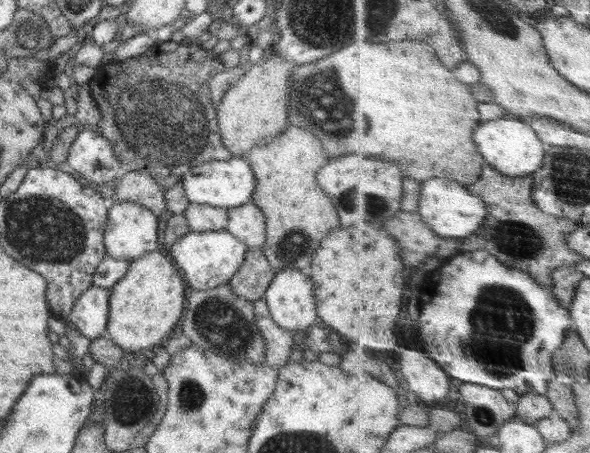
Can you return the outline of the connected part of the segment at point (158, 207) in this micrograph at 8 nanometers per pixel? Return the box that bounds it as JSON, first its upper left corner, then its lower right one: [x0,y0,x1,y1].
[112,171,166,216]

